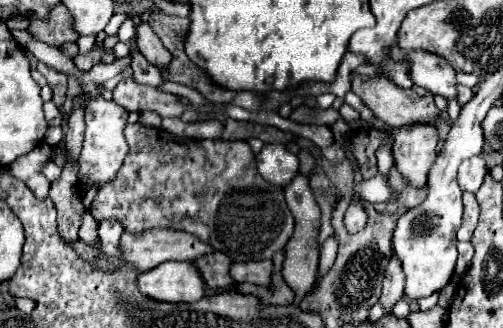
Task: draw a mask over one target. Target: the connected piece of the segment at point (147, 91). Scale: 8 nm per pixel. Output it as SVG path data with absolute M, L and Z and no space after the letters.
M132 76L118 82L116 90L112 92L114 102L126 108L128 112L152 111L162 118L180 117L189 105L183 105L172 94L166 94L158 88L138 84Z

